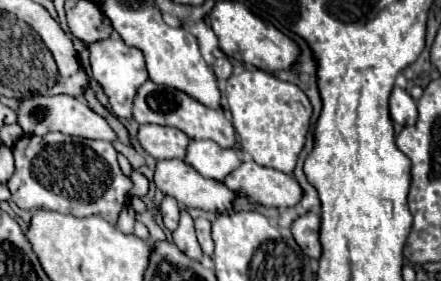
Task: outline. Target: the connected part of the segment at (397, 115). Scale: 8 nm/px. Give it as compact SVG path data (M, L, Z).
M395 86L393 92L391 92L389 112L391 112L393 122L397 122L401 126L413 126L417 122L415 100L405 90L401 90L399 86Z

